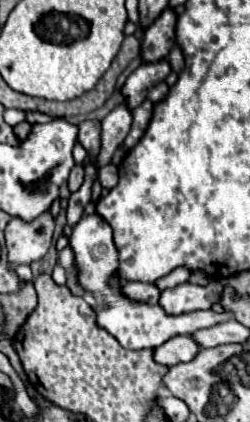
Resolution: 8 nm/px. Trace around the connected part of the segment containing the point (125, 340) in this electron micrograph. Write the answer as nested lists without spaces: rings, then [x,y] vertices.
[[[83,216],[75,226],[73,234],[69,238],[69,244],[75,254],[75,268],[77,268],[77,282],[79,286],[95,298],[95,314],[97,324],[107,330],[111,336],[119,340],[123,348],[129,350],[141,350],[141,348],[157,348],[165,344],[169,338],[175,338],[179,334],[195,334],[201,328],[215,326],[223,320],[231,318],[231,312],[215,314],[213,310],[207,312],[189,312],[179,316],[169,316],[161,306],[153,306],[147,302],[131,300],[121,292],[123,280],[119,276],[119,254],[113,244],[111,226],[101,216]]]

